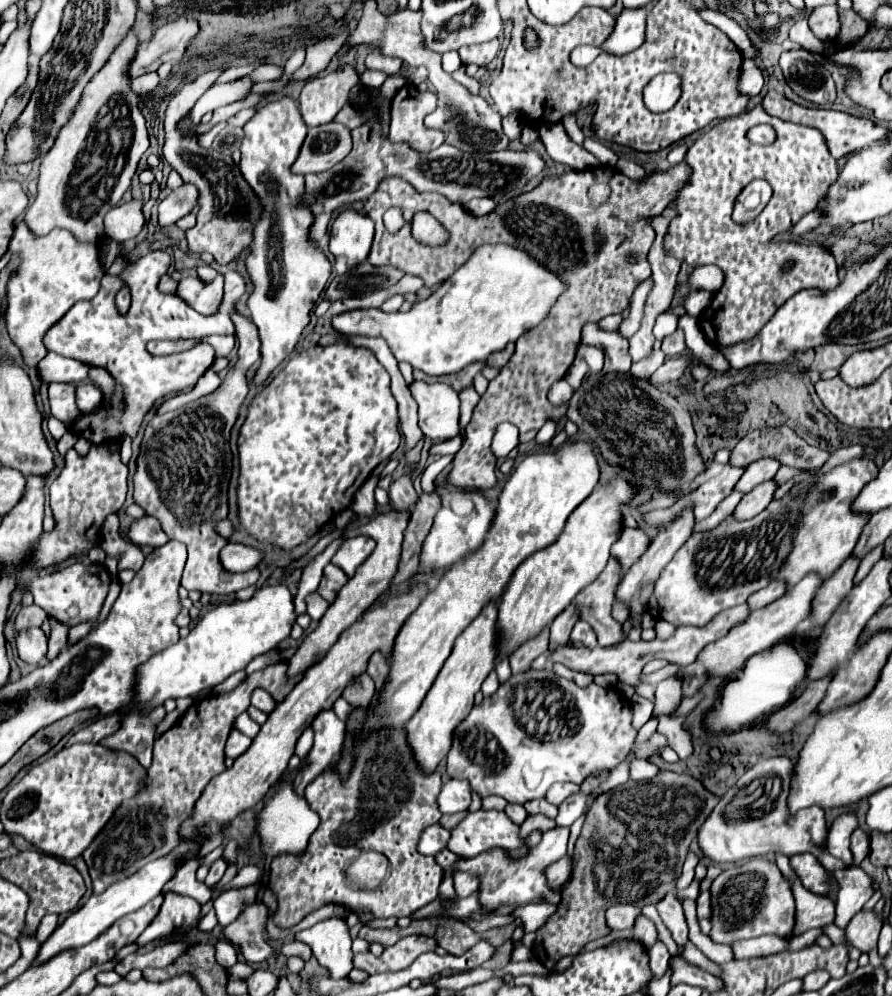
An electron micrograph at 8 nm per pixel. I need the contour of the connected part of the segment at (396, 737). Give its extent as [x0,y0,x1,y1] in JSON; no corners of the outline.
[269,728,443,928]

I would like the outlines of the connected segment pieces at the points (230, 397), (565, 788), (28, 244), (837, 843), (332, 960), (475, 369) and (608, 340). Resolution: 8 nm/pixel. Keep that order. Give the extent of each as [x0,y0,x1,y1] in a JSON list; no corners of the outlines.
[[135,310,259,594],[547,782,579,806],[7,222,103,366],[827,812,859,866],[295,916,353,980],[437,362,487,390],[581,322,631,374]]

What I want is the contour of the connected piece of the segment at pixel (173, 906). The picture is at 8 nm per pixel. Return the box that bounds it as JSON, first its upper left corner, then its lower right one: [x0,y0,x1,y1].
[137,892,201,946]

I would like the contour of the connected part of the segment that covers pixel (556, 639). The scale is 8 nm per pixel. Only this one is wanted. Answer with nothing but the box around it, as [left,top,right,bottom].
[549,604,581,650]

